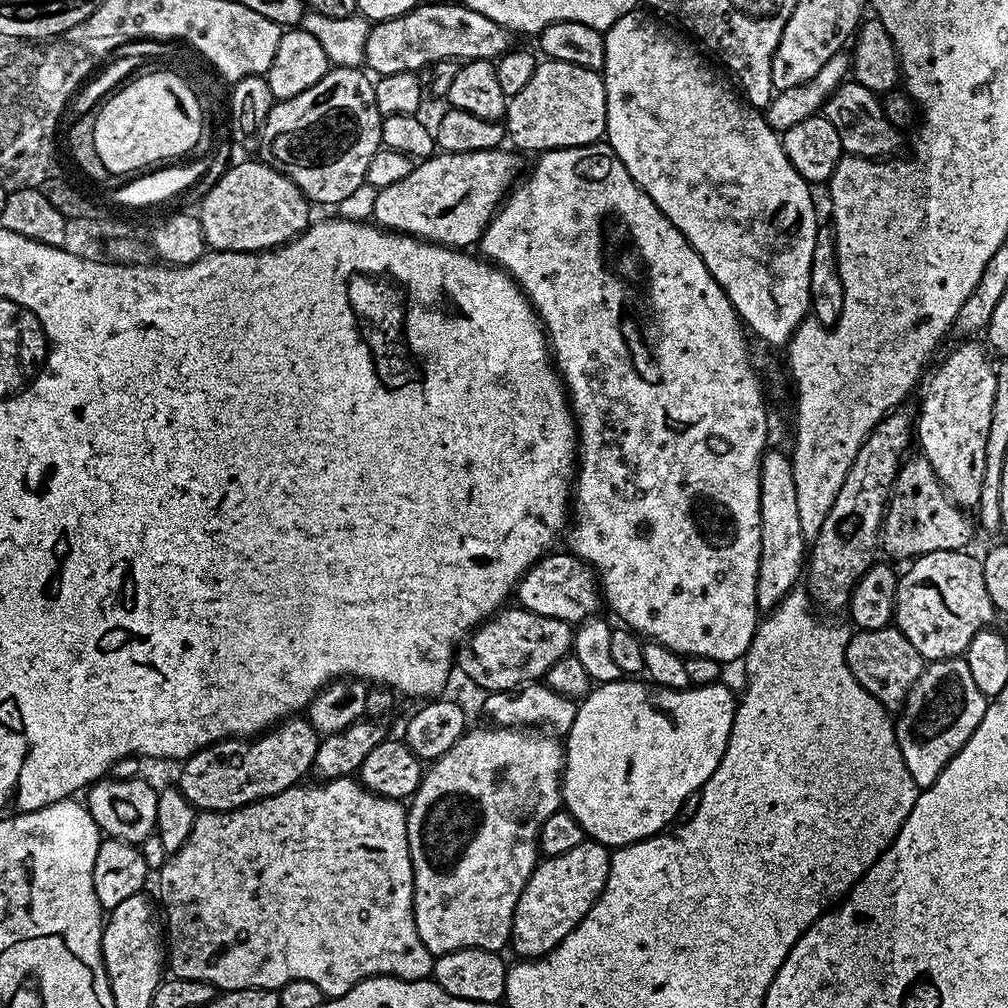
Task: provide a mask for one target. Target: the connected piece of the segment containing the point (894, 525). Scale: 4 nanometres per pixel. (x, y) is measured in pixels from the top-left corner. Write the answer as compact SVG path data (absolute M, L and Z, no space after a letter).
M915 454L915 456L909 455L907 459L901 463L898 474L896 475L896 481L892 483L892 495L888 498L888 506L884 509L884 527L882 529L882 548L883 551L888 551L890 555L893 556L891 559L905 560L905 562L911 561L915 557L920 557L922 555L930 554L931 551L958 551L960 549L967 549L968 543L972 540L972 524L974 528L974 520L970 517L971 515L966 514L965 509L960 508L959 505L952 502L949 499L948 493L944 489L944 485L940 483L939 478L936 476L935 471L931 468L930 462L927 458L921 454Z

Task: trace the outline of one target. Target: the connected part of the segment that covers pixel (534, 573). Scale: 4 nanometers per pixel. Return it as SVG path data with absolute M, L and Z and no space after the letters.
M567 550L549 551L540 557L520 578L514 589L514 596L519 607L530 610L534 614L542 614L546 618L558 618L567 624L576 626L585 620L591 620L602 608L600 581L595 568L580 560Z

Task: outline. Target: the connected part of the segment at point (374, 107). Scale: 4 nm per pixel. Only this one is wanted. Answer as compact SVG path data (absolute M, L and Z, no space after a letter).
M329 67L328 73L318 82L314 82L314 86L302 90L302 94L294 94L294 98L289 100L276 100L268 112L263 128L260 130L258 137L259 159L272 168L278 169L284 176L288 176L294 182L294 186L298 186L298 190L302 190L304 197L313 205L330 204L330 206L336 206L344 198L353 194L358 186L362 186L366 182L366 170L370 170L370 158L374 158L376 151L382 147L380 142L380 121L382 117L376 101L376 86L371 79L369 81L368 79L370 79L369 73L359 67Z

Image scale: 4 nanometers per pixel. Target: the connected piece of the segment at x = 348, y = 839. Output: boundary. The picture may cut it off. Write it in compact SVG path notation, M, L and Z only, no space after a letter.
M343 776L337 780L312 782L309 788L304 787L287 788L282 794L274 794L264 800L255 800L254 803L247 804L241 808L235 808L232 812L200 812L184 845L176 853L169 855L166 863L160 867L158 879L160 879L161 905L159 904L159 907L162 909L163 919L166 921L166 964L175 979L205 980L206 983L212 985L213 989L226 992L230 990L246 990L247 988L275 988L278 990L282 986L286 986L286 982L305 980L306 982L314 982L314 986L318 986L318 990L322 990L325 997L335 998L344 996L356 984L369 980L371 976L394 976L398 980L426 980L431 977L434 957L430 950L426 950L426 946L418 934L416 915L412 909L412 859L408 849L408 813L405 805L398 800L374 795L373 792L360 783L359 779L352 776Z

